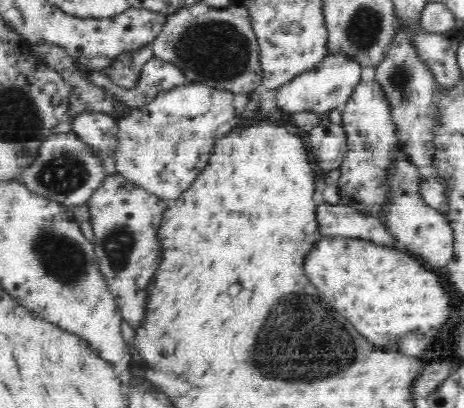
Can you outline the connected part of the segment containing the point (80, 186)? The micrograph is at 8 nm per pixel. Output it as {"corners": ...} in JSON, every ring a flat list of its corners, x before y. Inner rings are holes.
{"corners":[[71,131,45,136,30,160,17,168,17,180,31,192,69,208,87,205,106,178,103,161,91,155,89,146,82,143]]}

